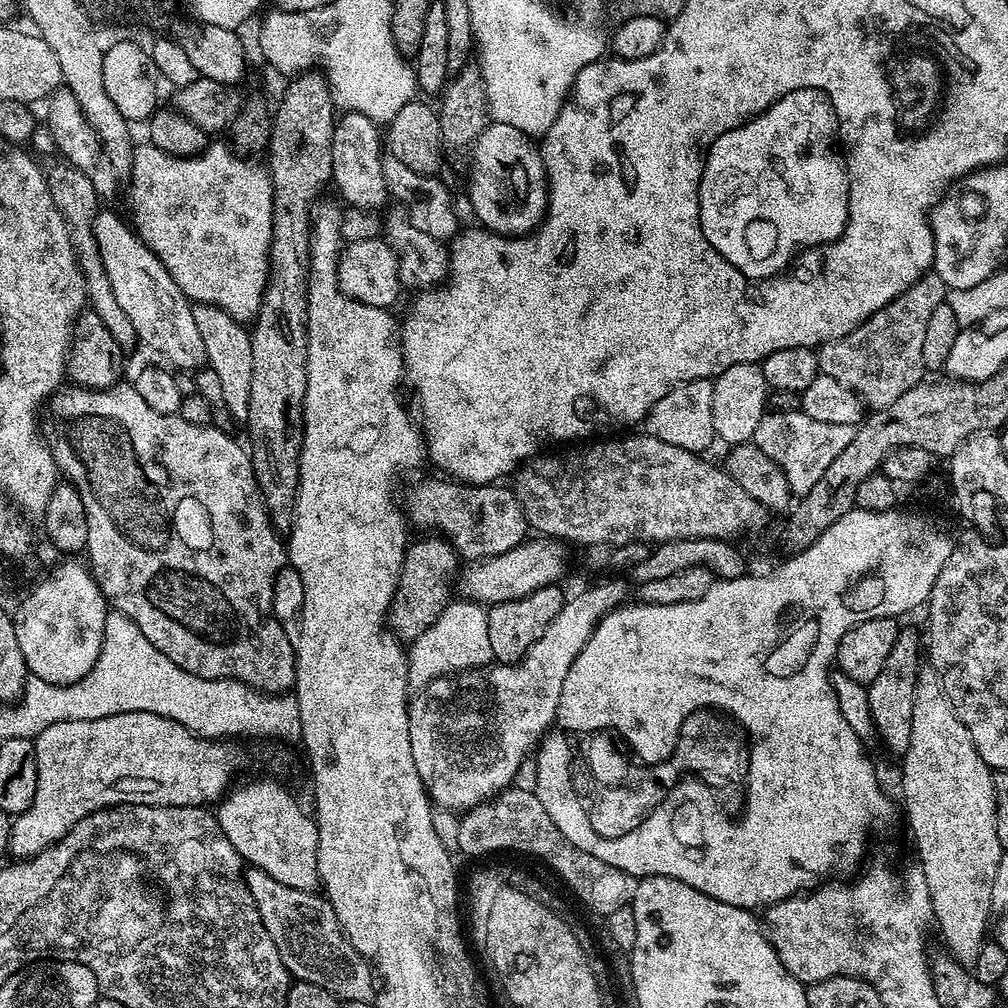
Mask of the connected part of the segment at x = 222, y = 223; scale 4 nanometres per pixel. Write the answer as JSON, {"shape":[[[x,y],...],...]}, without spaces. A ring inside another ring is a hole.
{"shape":[[[147,142],[137,143],[132,153],[132,170],[126,177],[128,183],[128,208],[132,211],[131,227],[137,236],[144,241],[144,245],[153,252],[166,266],[170,278],[174,278],[177,286],[184,291],[189,301],[196,304],[213,304],[226,314],[241,322],[255,321],[260,303],[264,297],[264,288],[268,285],[268,251],[272,245],[272,177],[267,167],[251,164],[240,156],[235,156],[224,144],[209,143],[203,152],[196,156],[175,156],[166,154],[166,150],[158,150],[158,146]]]}

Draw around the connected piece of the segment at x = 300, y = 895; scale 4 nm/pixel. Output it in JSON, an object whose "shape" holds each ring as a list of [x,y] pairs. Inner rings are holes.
{"shape":[[[249,867],[243,873],[242,879],[244,885],[248,887],[248,893],[254,898],[258,914],[266,926],[266,934],[274,938],[274,946],[278,946],[278,954],[282,962],[296,980],[314,982],[314,986],[322,986],[322,990],[330,990],[330,994],[334,994],[341,1002],[371,1001],[375,997],[378,991],[378,980],[374,975],[373,965],[357,954],[352,943],[344,937],[338,918],[323,895],[315,891],[303,892],[294,890],[290,886],[282,886],[282,882],[274,882],[274,878],[253,867]]]}

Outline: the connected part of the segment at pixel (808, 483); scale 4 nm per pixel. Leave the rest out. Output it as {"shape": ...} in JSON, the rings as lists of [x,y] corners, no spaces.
{"shape":[[[801,410],[772,411],[765,411],[752,442],[766,454],[766,458],[774,458],[774,462],[778,462],[782,474],[786,474],[786,482],[790,486],[793,497],[799,498],[810,494],[818,478],[822,478],[822,473],[830,467],[830,462],[834,462],[834,458],[838,458],[838,454],[842,454],[842,449],[854,438],[857,425],[820,422],[808,417]]]}

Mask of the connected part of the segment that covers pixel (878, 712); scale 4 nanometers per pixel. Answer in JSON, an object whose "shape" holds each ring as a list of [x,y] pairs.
{"shape":[[[907,626],[901,627],[898,638],[894,642],[894,650],[890,650],[890,658],[886,658],[886,666],[874,678],[872,684],[867,685],[870,714],[873,718],[875,735],[881,742],[896,754],[902,754],[910,746],[910,722],[914,714],[914,690],[916,689],[916,675],[922,667],[922,636]]]}

